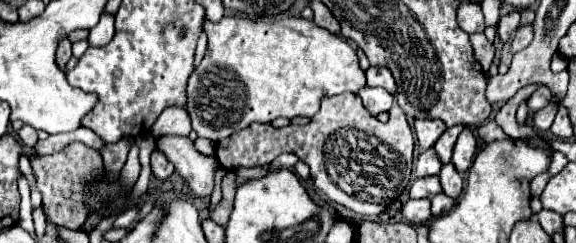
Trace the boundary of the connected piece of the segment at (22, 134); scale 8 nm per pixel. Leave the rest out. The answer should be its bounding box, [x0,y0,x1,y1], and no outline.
[18,126,38,148]

